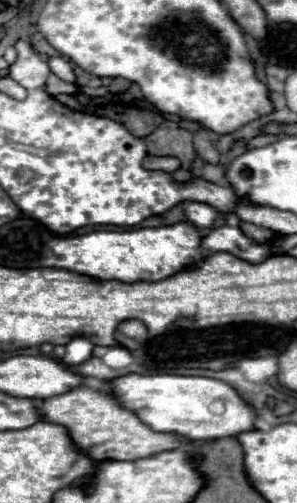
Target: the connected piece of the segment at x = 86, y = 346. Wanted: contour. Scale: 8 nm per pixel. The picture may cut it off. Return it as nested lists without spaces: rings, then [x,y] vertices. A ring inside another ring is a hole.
[[[76,338],[76,340],[66,344],[66,354],[62,360],[66,364],[82,364],[92,356],[92,348],[94,348],[94,344],[90,340]]]

